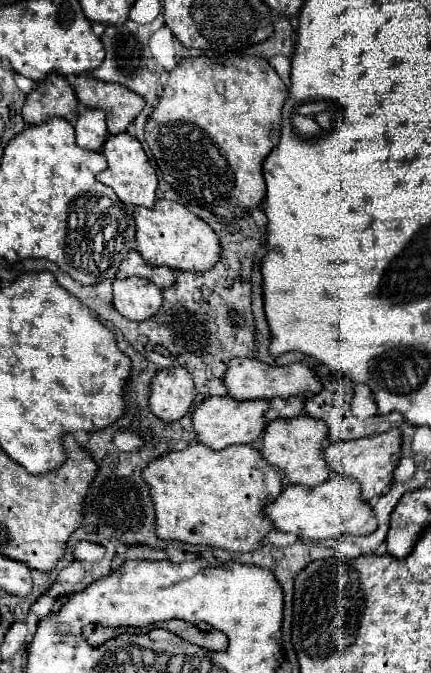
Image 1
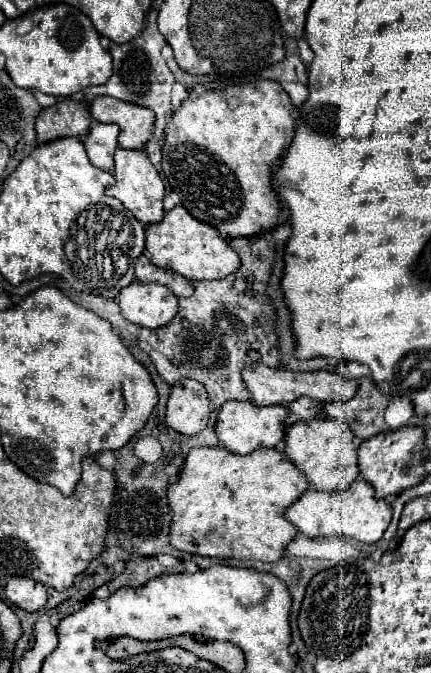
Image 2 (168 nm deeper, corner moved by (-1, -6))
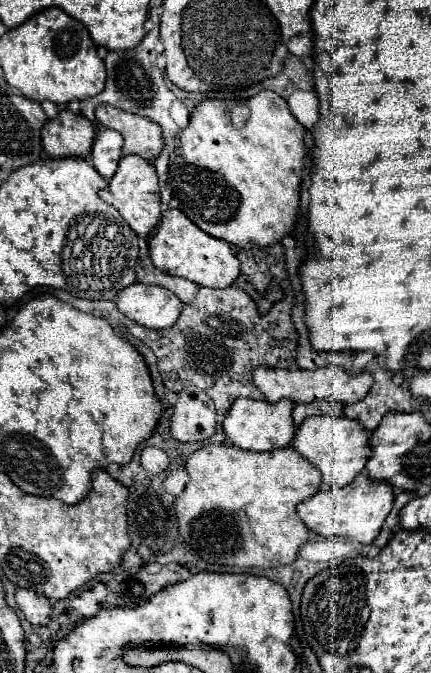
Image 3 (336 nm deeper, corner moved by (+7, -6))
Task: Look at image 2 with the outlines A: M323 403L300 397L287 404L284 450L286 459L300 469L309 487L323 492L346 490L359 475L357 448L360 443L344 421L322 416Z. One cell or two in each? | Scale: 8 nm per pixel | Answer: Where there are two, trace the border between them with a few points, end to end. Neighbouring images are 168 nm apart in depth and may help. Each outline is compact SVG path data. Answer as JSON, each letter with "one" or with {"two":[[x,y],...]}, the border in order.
{"A":{"two":[[321,416],[295,421],[285,427]]}}

